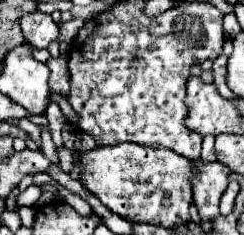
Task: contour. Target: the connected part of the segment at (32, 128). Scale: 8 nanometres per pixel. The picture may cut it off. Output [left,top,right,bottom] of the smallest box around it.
[18,118,41,150]

